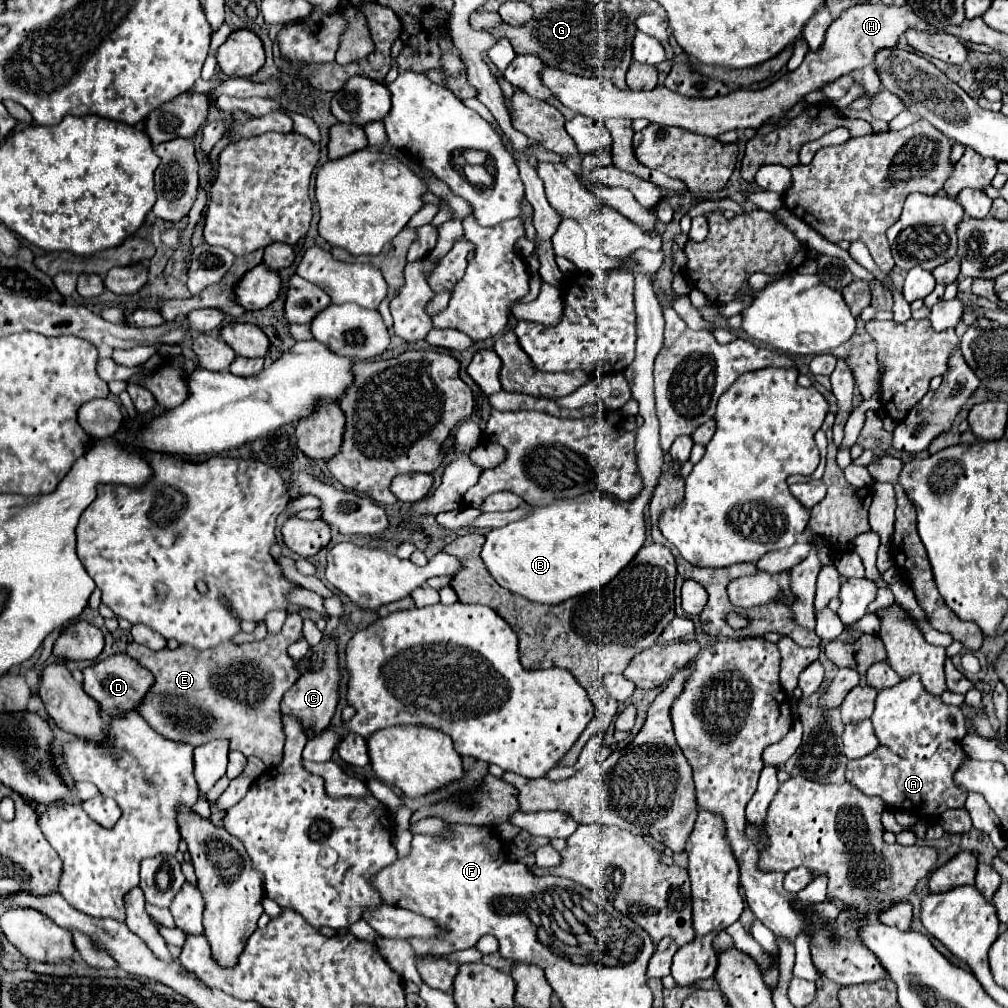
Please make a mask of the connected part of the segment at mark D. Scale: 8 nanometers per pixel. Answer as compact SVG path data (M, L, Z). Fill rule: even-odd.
M117 653L113 657L107 657L91 667L87 667L83 671L83 677L85 677L85 681L83 681L85 691L95 701L99 701L101 711L109 717L119 717L123 713L137 709L137 705L141 705L141 701L145 699L145 693L153 687L153 675L125 653Z

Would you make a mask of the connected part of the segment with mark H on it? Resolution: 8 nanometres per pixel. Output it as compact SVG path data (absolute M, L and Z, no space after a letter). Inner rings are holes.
M857 5L845 9L837 21L831 23L827 29L825 41L819 51L809 51L803 59L803 63L785 75L781 75L775 83L771 83L765 89L751 91L751 89L739 89L731 91L725 97L711 97L711 99L689 99L681 97L679 93L673 93L665 87L655 87L651 91L619 91L609 79L595 79L595 77L579 77L565 73L561 69L547 67L541 71L541 81L551 93L569 109L573 109L579 115L593 117L597 121L605 121L611 117L625 117L625 119L639 119L645 117L651 123L659 125L675 125L683 127L691 133L717 137L731 129L747 129L747 127L761 127L773 117L779 117L781 113L789 111L793 105L803 101L807 93L821 91L823 85L849 75L857 69L867 67L875 53L883 47L893 47L907 29L919 29L919 31L935 31L931 25L921 21L909 5L905 7L885 7L885 5Z

